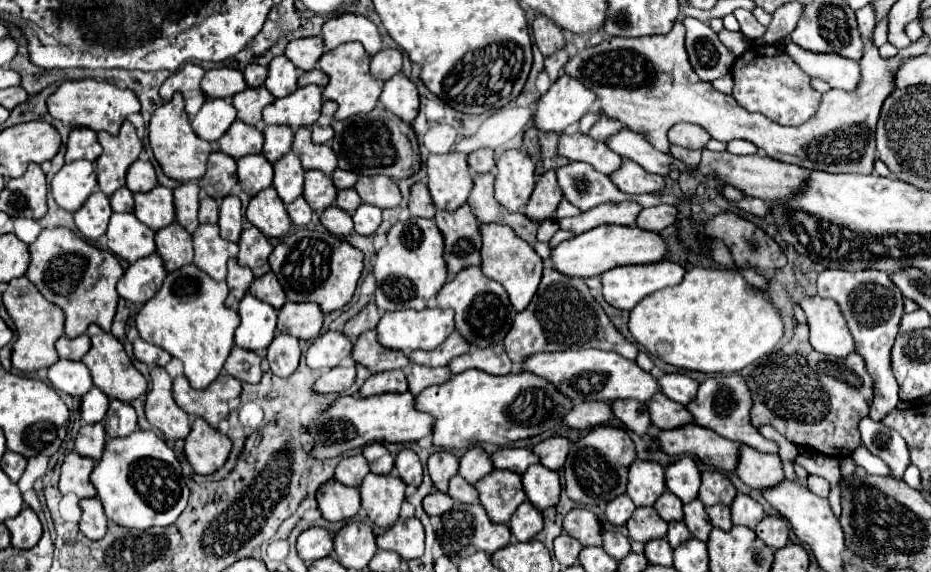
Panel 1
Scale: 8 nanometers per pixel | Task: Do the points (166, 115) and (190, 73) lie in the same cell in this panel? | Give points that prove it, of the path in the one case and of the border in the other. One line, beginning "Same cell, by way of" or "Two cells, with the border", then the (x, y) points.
Two cells, with the border (164, 103), (170, 102), (174, 93), (180, 92), (185, 101), (185, 112), (190, 117)

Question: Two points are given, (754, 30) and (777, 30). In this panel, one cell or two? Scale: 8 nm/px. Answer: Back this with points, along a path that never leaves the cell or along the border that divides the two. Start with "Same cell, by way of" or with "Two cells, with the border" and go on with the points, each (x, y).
Two cells, with the border (759, 42), (759, 40), (765, 35), (766, 27)

